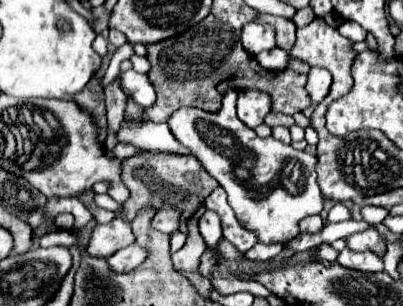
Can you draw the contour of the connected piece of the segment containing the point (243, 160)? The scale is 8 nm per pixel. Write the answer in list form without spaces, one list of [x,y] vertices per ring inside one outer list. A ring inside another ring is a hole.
[[[238,92],[226,94],[218,112],[206,112],[200,108],[176,110],[168,120],[168,126],[174,138],[184,144],[200,160],[206,172],[212,174],[226,190],[228,202],[238,214],[242,226],[254,230],[264,244],[288,242],[300,234],[298,222],[302,218],[320,214],[322,210],[322,192],[316,184],[314,170],[316,156],[294,150],[292,146],[282,144],[272,136],[260,138],[236,116],[236,98]],[[242,166],[250,170],[252,186],[240,182],[234,176],[234,172]],[[288,190],[294,190],[294,194]]]

